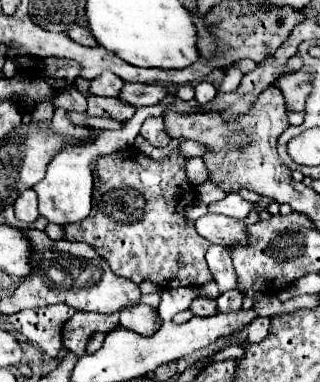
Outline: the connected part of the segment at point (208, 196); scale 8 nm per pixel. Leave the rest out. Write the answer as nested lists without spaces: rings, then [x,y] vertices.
[[[204,182],[204,184],[198,186],[198,202],[210,204],[210,202],[216,202],[216,200],[220,200],[220,198],[224,198],[224,192],[222,192],[216,184]]]

